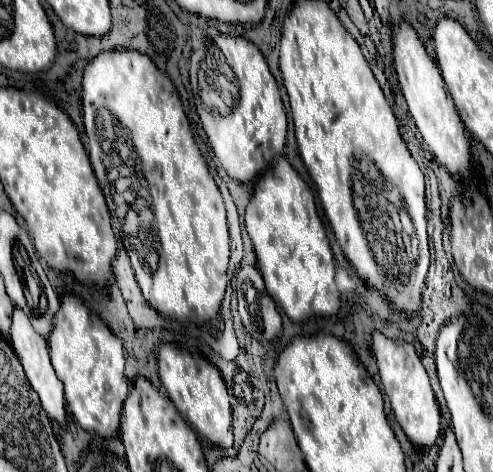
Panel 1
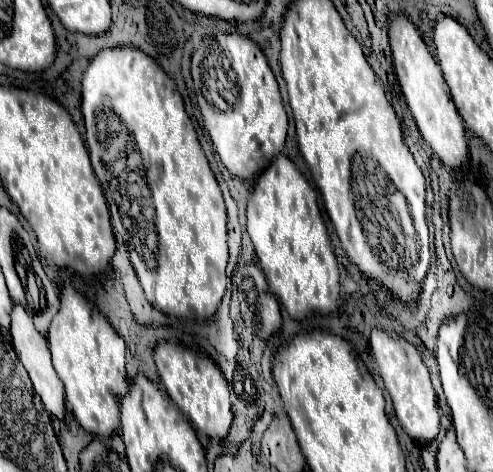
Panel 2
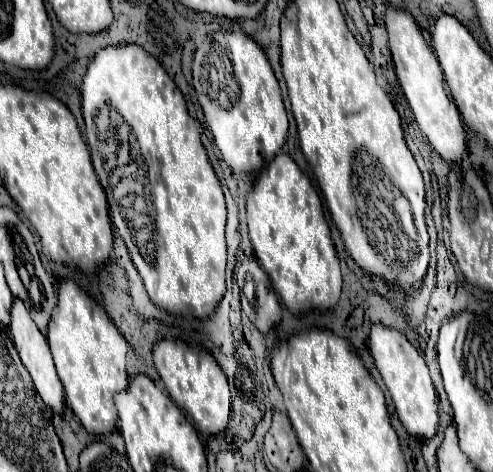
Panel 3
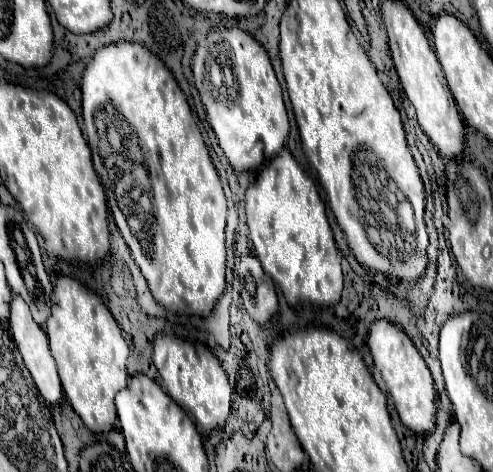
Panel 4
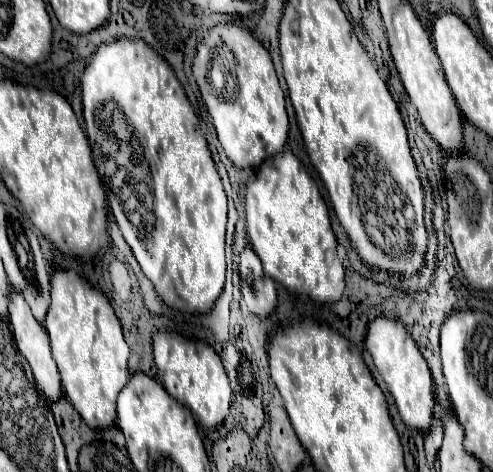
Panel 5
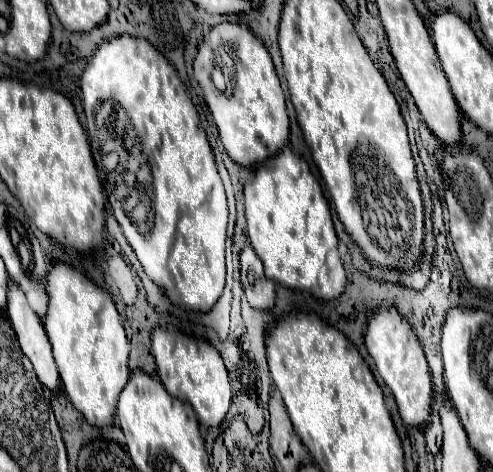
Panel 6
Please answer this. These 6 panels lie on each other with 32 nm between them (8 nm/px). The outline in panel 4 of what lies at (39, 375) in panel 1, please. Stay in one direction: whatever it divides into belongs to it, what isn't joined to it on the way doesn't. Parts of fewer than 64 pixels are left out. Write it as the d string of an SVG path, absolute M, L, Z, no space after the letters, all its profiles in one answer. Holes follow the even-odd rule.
M14 296L12 300L12 306L10 306L10 334L12 334L12 340L16 342L16 348L26 364L26 368L30 370L32 378L34 378L34 384L38 388L38 392L42 394L42 398L52 404L52 406L58 406L62 404L64 400L64 394L62 394L62 384L60 384L60 378L58 378L58 372L56 372L56 364L54 364L54 358L50 354L50 346L48 346L48 338L46 334L38 328L38 324L32 320L32 314L28 310L28 304L24 300L20 300L20 296Z

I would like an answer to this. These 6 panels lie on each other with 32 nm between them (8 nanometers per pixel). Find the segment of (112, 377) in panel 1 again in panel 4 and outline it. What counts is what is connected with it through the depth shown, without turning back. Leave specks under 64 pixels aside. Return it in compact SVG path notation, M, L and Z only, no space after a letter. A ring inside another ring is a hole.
M56 276L52 302L54 306L46 322L46 334L66 400L90 432L110 432L116 428L114 396L128 384L128 344L122 336L122 330L118 328L104 300L86 290L72 276Z

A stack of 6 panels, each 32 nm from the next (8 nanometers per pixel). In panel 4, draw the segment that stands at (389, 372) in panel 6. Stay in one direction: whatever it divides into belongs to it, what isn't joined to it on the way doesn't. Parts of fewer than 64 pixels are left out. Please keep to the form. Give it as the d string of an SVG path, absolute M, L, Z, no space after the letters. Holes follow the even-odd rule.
M376 320L370 328L366 344L372 352L376 368L380 370L386 382L386 388L394 400L394 406L402 424L414 434L420 434L420 436L432 434L436 428L436 390L434 390L430 370L424 358L414 348L412 340L398 326L384 320Z

